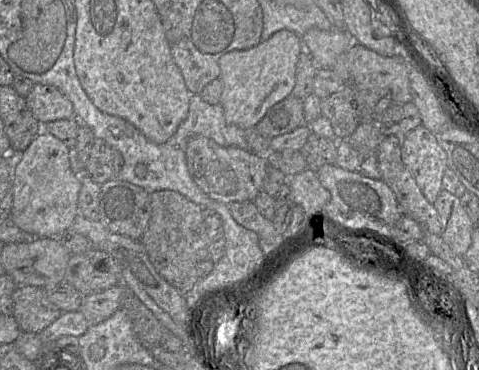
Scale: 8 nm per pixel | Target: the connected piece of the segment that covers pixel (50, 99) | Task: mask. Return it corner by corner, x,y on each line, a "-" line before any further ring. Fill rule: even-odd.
35,83
25,101
41,125
55,120
75,118
72,102
53,85

